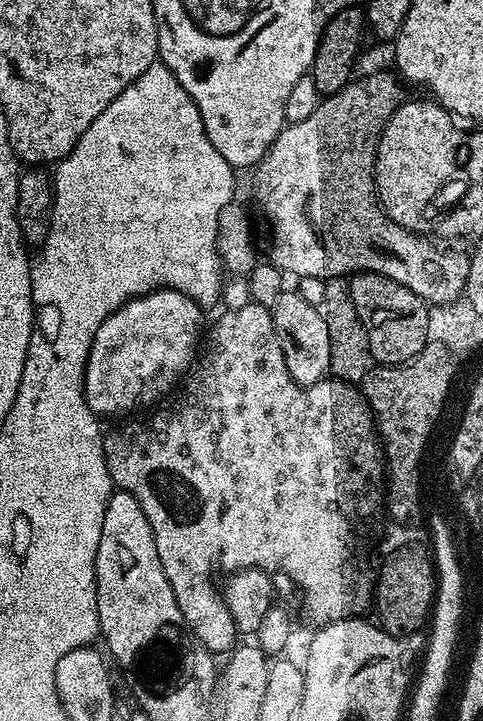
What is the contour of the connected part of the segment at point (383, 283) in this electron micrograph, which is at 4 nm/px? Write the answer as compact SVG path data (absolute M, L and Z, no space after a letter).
M360 272L350 280L352 304L364 328L373 361L381 365L401 364L417 356L426 342L429 305L406 286L376 272Z

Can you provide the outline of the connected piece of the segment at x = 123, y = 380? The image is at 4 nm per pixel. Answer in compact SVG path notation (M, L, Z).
M161 288L144 296L137 296L135 300L129 300L117 312L105 318L96 335L92 337L88 365L84 367L84 397L90 410L96 413L97 417L105 418L104 416L132 412L135 408L144 408L147 404L155 405L160 402L155 400L162 399L176 383L179 385L193 367L198 341L202 336L200 312L201 305L194 303L186 294L175 292L173 288Z

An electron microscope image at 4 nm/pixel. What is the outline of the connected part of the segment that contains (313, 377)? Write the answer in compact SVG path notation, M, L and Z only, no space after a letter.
M290 290L278 294L271 309L274 330L278 334L278 342L286 358L286 370L290 370L290 378L305 386L325 379L332 367L332 340L321 309L316 304L312 305L302 293Z

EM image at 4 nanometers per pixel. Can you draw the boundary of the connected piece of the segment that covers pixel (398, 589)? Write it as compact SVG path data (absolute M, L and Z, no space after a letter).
M412 544L409 548L401 546L383 560L379 567L380 577L375 577L374 580L374 612L380 615L379 627L390 635L401 638L419 633L421 631L419 628L429 623L436 600L437 574L436 565L433 563L433 553L427 547L424 549L420 544Z

